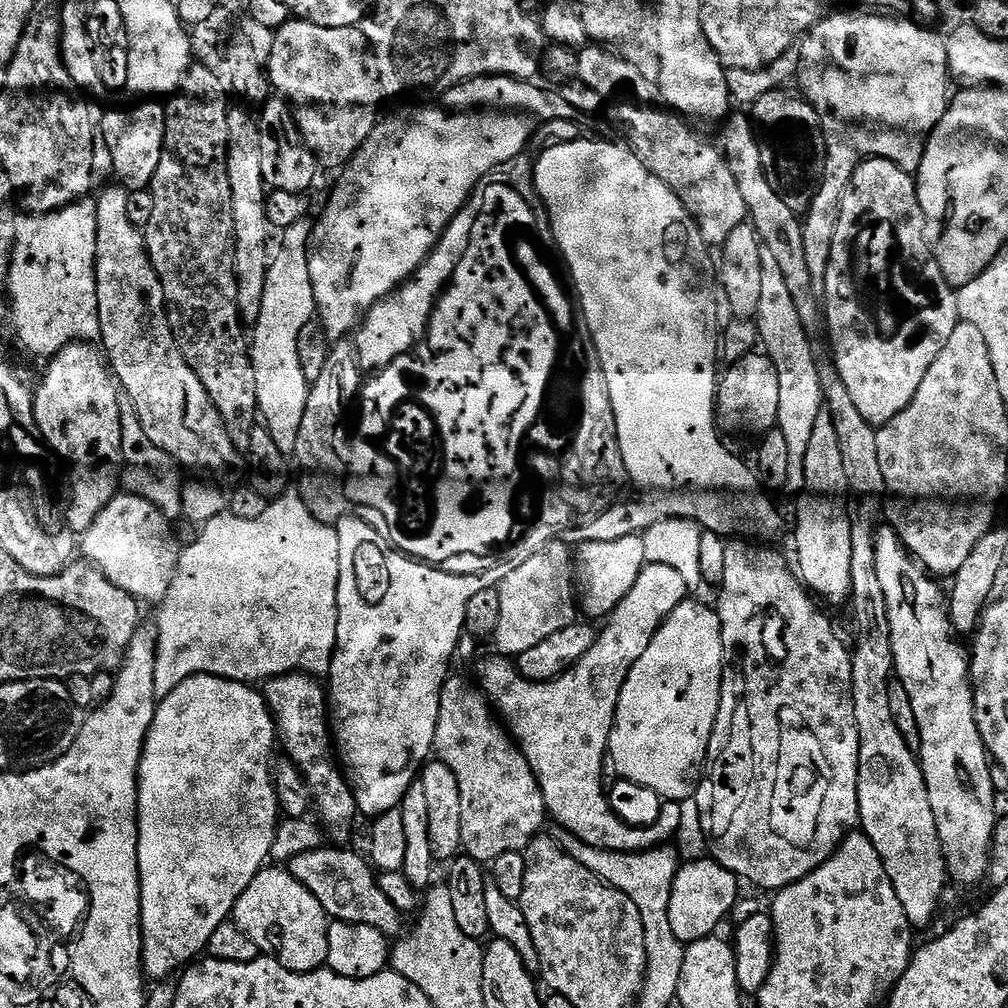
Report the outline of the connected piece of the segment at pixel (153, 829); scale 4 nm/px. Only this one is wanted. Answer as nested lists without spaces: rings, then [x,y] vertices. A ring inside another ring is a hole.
[[[196,675],[186,678],[169,696],[161,699],[156,705],[156,713],[154,720],[148,730],[148,737],[144,740],[144,749],[140,755],[140,773],[136,776],[136,829],[138,830],[138,870],[140,871],[140,934],[142,937],[142,972],[149,981],[164,982],[169,979],[171,972],[179,973],[185,966],[193,963],[207,949],[210,942],[210,934],[214,934],[214,930],[218,930],[218,926],[225,923],[232,915],[232,907],[238,902],[238,898],[242,894],[242,890],[246,890],[246,886],[250,886],[250,882],[257,874],[260,873],[262,865],[270,857],[270,846],[274,842],[274,834],[278,817],[281,815],[282,809],[278,799],[278,788],[272,785],[272,751],[277,751],[278,737],[276,735],[276,721],[272,719],[271,712],[268,711],[268,703],[264,700],[263,695],[259,691],[256,692],[255,687],[249,686],[247,683],[239,680],[227,680],[226,678],[212,675]]]

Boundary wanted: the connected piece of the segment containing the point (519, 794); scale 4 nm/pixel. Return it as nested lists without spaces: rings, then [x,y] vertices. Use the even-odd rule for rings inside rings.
[[[452,674],[444,681],[434,752],[452,771],[454,778],[458,778],[458,794],[462,794],[463,851],[471,860],[490,862],[507,852],[523,852],[528,843],[536,839],[543,829],[540,827],[543,826],[544,820],[546,821],[546,809],[542,790],[530,770],[530,762],[526,762],[526,758],[516,746],[516,741],[502,727],[483,692],[471,679],[468,680]]]

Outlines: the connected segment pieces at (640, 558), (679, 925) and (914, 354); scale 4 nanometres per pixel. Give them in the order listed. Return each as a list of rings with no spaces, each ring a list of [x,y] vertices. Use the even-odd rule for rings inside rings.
[[[642,535],[623,536],[616,540],[589,540],[574,552],[574,591],[578,601],[578,608],[584,612],[589,621],[603,621],[611,616],[612,611],[630,594],[634,582],[638,582],[638,574],[644,569],[644,553]]]
[[[711,858],[681,863],[676,871],[668,907],[670,930],[674,930],[674,938],[687,946],[713,935],[736,904],[736,884],[738,878],[735,874]]]
[[[875,158],[861,159],[860,163],[852,169],[852,177],[846,186],[844,197],[840,199],[840,217],[838,226],[834,230],[834,246],[830,250],[830,266],[824,279],[822,296],[826,301],[826,332],[828,328],[828,336],[832,339],[833,357],[831,356],[831,359],[835,363],[836,372],[842,378],[842,382],[846,382],[846,390],[850,390],[850,399],[853,400],[854,406],[858,406],[858,411],[862,413],[862,418],[866,418],[866,422],[874,426],[889,424],[898,414],[902,414],[902,410],[906,410],[906,406],[910,406],[914,394],[918,394],[918,386],[922,386],[922,378],[926,378],[926,370],[934,366],[934,358],[942,354],[946,342],[950,342],[950,334],[954,334],[954,326],[961,321],[956,292],[952,285],[946,282],[932,253],[932,246],[928,242],[928,227],[924,221],[922,206],[918,202],[918,190],[913,173],[902,170],[889,160]],[[852,280],[856,280],[860,288],[866,287],[868,280],[873,280],[876,283],[876,289],[872,292],[872,300],[864,296],[862,289],[851,288]]]

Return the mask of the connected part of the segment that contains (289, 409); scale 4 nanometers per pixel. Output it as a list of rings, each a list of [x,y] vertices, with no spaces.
[[[304,222],[283,229],[284,241],[281,242],[277,252],[275,249],[268,266],[266,290],[262,294],[260,317],[250,332],[250,355],[254,366],[254,382],[256,383],[256,406],[268,429],[270,438],[274,438],[278,450],[282,450],[282,454],[286,457],[291,457],[295,453],[298,426],[302,424],[302,414],[306,412],[310,387],[310,383],[303,374],[302,362],[299,361],[298,354],[298,336],[302,331],[302,326],[312,322],[316,316],[314,286],[310,282],[310,266],[308,265],[309,235],[309,225]]]

